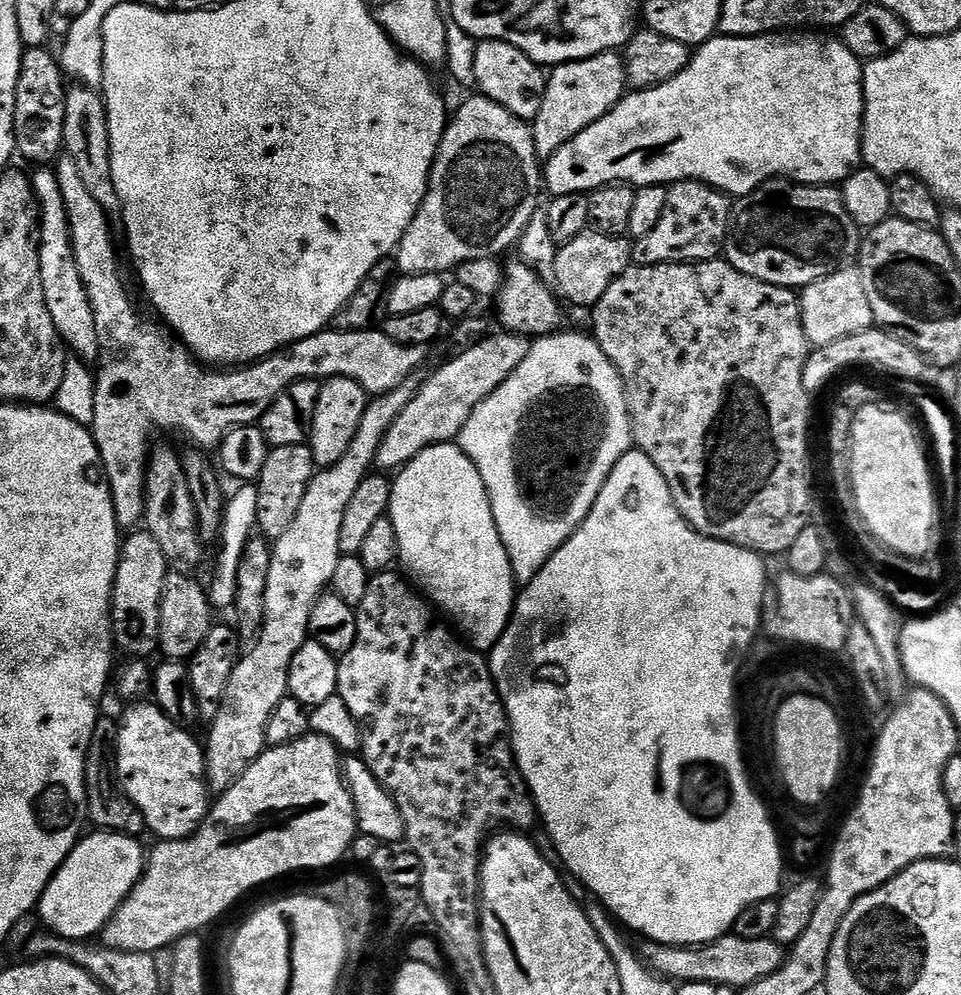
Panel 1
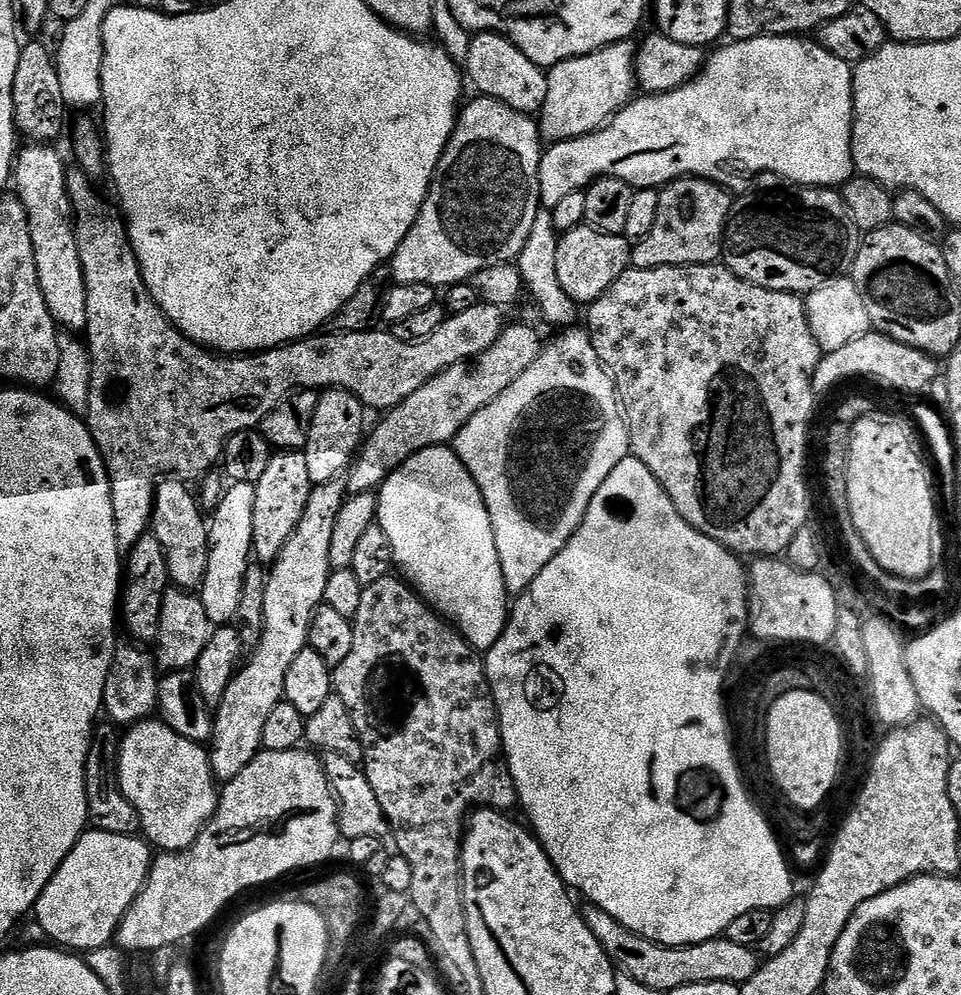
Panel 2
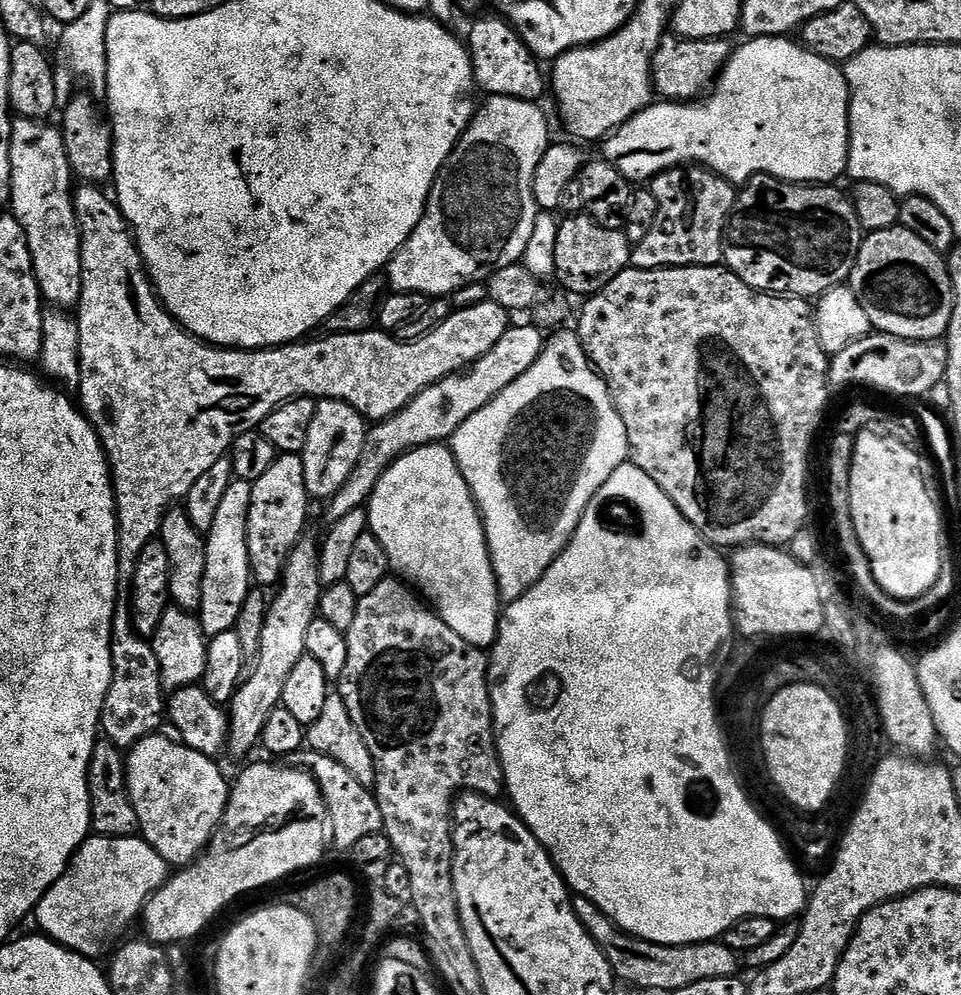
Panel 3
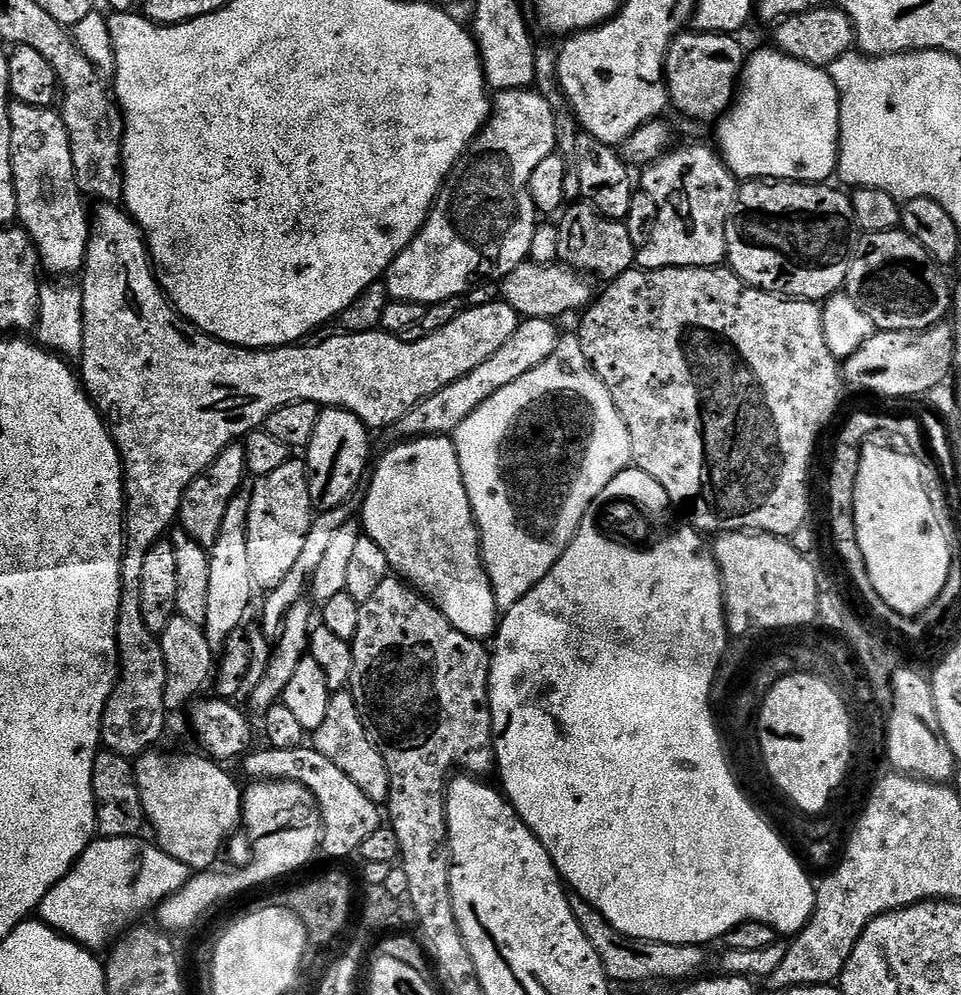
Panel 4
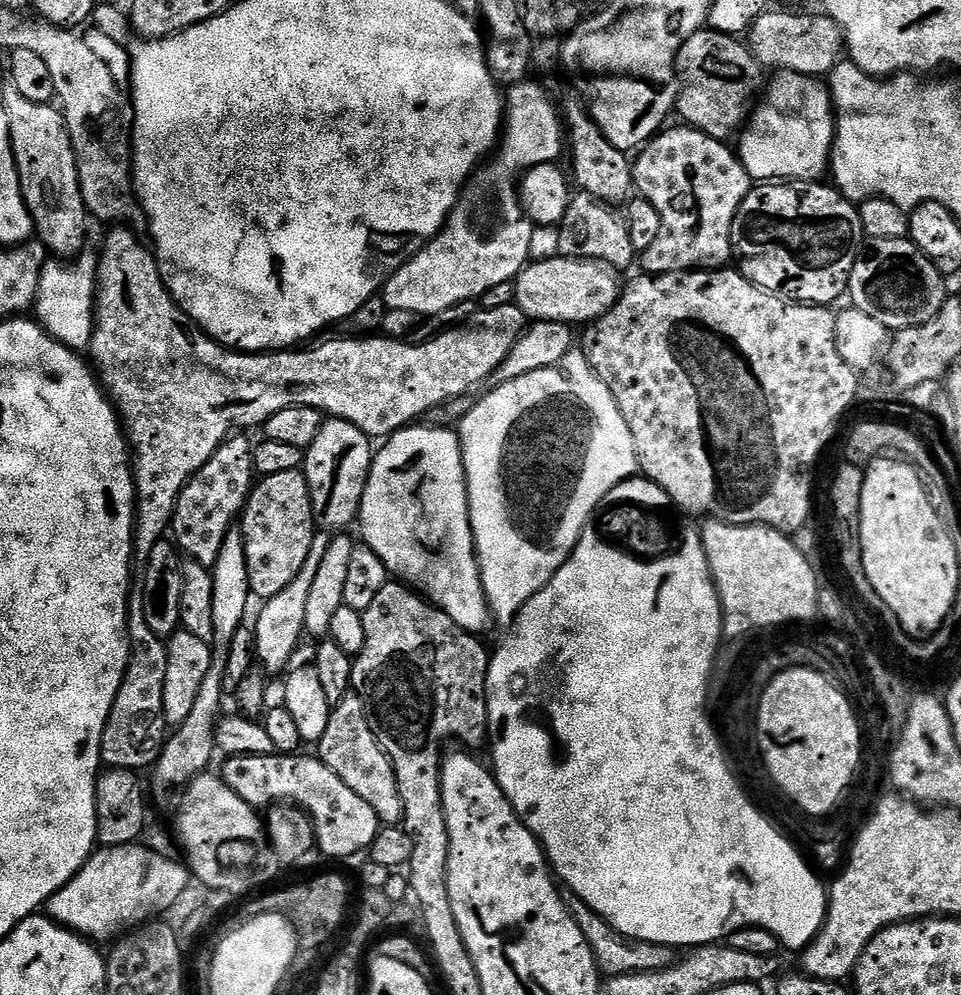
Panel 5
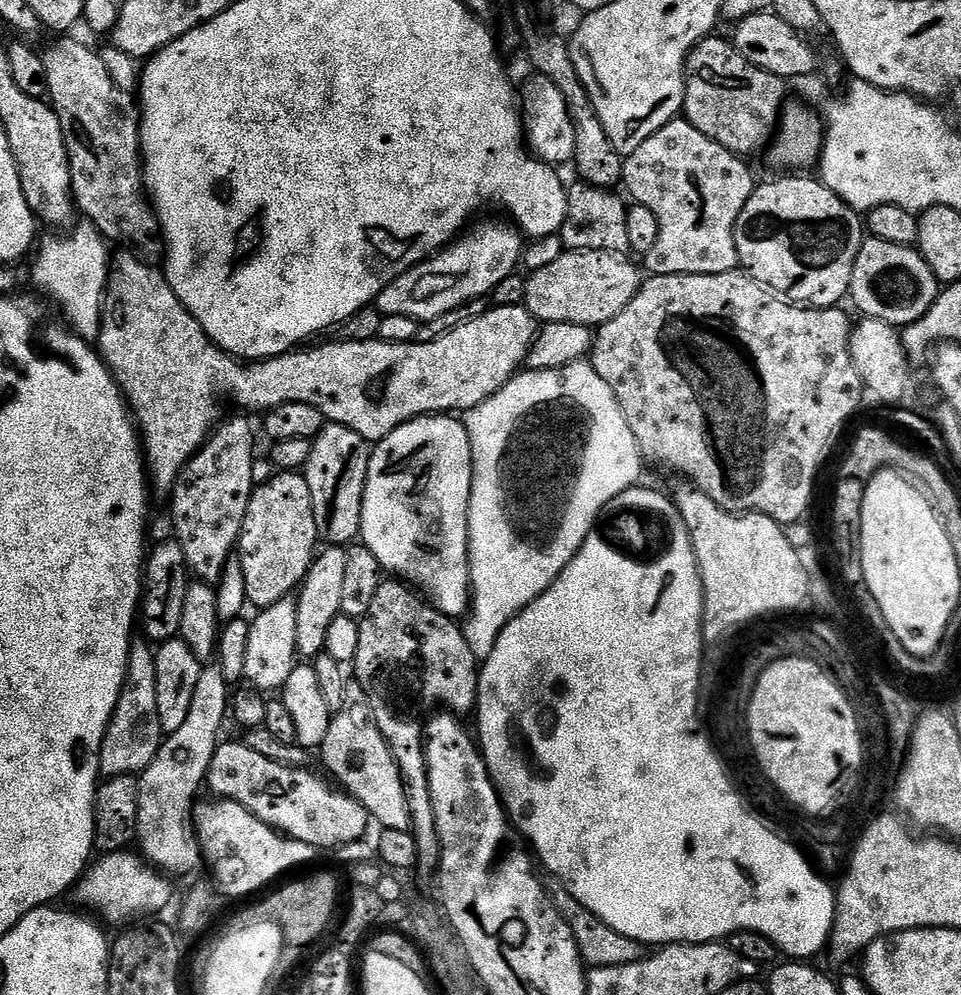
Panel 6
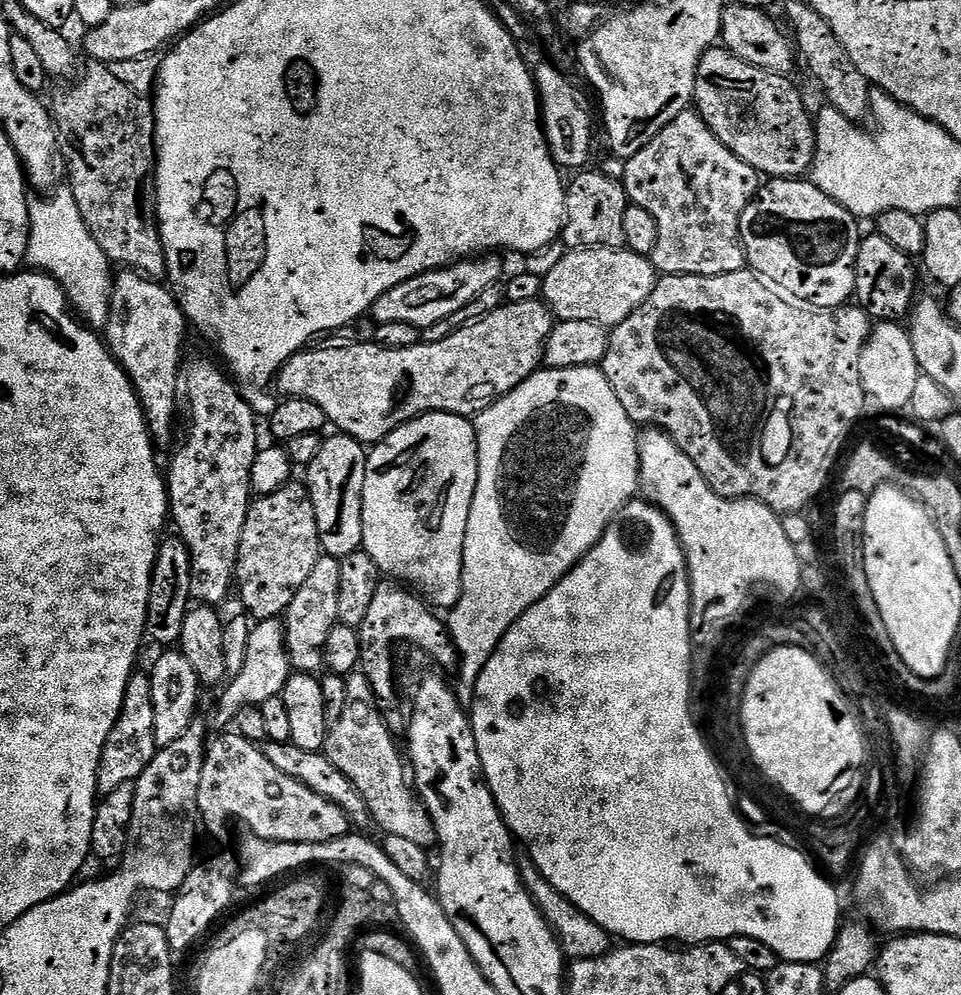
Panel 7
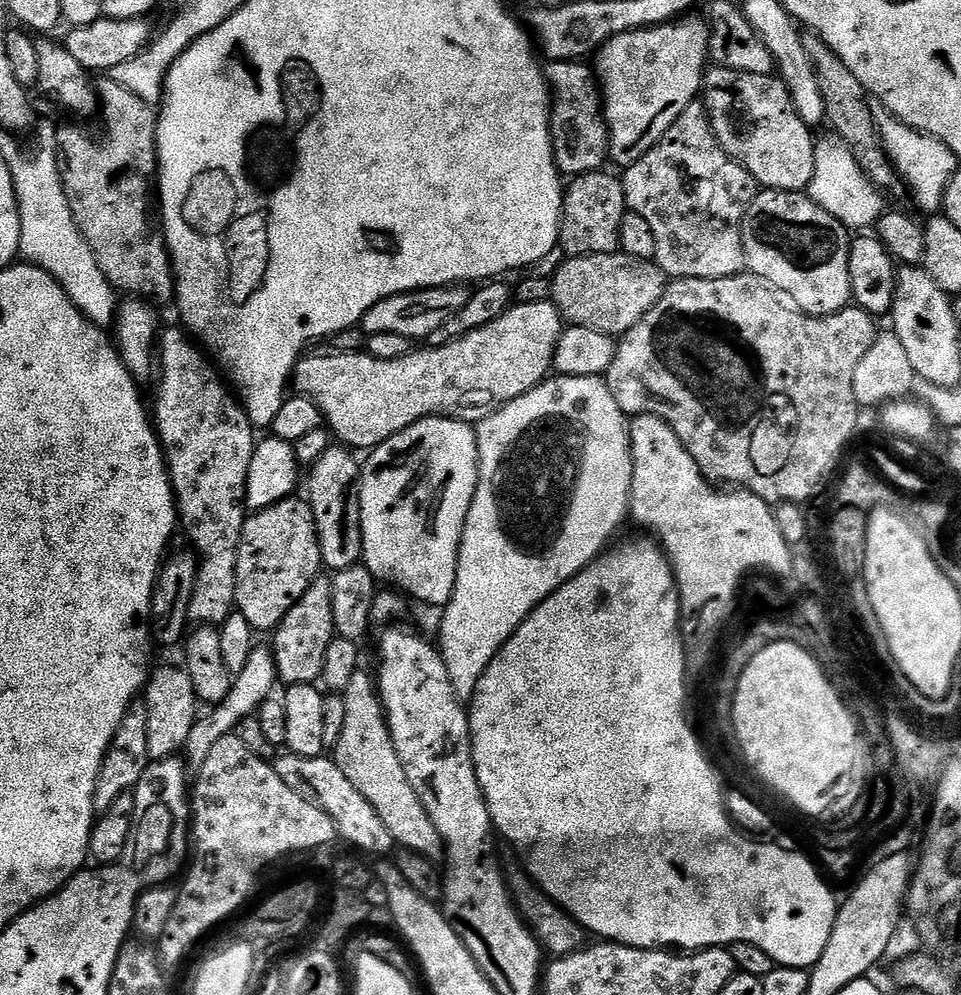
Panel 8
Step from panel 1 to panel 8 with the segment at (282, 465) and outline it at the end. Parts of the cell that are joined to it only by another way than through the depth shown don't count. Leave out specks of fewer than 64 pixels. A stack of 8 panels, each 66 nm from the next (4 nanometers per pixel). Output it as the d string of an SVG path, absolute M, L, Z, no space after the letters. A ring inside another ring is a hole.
M293 494L245 519L236 571L236 606L257 632L271 633L321 575L320 543L312 506Z

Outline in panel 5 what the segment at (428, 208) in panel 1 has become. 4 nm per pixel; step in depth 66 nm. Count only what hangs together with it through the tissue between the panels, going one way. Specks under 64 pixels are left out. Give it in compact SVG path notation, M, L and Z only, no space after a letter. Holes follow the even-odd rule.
M525 78L507 89L502 135L499 137L494 155L472 173L440 232L384 283L382 299L385 309L410 310L417 318L427 318L434 314L442 314L442 310L450 310L450 306L458 306L458 302L479 301L480 296L486 294L486 290L515 281L517 274L529 263L530 240L534 229L523 204L520 203L518 181L522 174L529 170L556 162L560 151L563 148L565 151L566 148L562 116L557 105L555 108L552 104L555 104L553 97L549 96L547 90L535 79Z

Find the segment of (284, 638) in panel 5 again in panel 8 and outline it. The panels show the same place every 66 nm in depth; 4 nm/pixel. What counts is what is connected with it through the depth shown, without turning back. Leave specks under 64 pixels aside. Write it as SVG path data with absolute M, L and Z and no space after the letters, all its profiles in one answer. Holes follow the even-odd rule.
M257 646L253 648L249 660L246 662L246 670L242 674L234 677L230 694L221 702L211 709L212 712L208 717L197 719L194 730L190 730L190 738L186 738L184 743L183 755L186 757L186 763L189 769L199 770L202 762L206 762L206 757L210 755L210 750L214 750L219 740L233 735L242 722L242 718L253 715L260 707L262 702L273 695L272 692L278 685L276 674L276 659L272 656L271 647Z

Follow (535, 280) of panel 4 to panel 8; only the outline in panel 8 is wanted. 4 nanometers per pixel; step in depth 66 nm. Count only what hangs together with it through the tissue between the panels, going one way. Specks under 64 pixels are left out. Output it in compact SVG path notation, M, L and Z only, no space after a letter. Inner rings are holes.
M621 251L565 259L551 281L551 301L569 325L593 328L613 338L623 336L642 319L666 287L665 274L656 263L630 258Z

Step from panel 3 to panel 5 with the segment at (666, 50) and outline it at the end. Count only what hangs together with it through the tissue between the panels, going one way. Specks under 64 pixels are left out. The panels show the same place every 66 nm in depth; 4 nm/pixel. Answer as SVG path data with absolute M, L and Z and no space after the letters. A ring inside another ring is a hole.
M695 32L686 38L676 55L676 83L680 92L676 95L675 111L678 116L680 112L687 127L697 128L715 140L731 141L731 136L733 139L749 119L752 96L761 95L766 80L763 74L762 65L748 51L747 43L721 32Z

